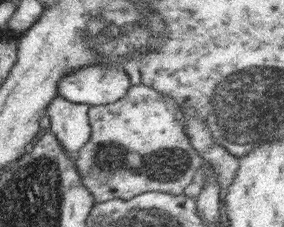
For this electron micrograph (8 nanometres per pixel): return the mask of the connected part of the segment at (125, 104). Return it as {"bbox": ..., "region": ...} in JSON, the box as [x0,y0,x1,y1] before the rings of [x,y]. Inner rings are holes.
{"bbox":[75,84,204,204],"region":[[[144,84],[131,85],[122,99],[106,105],[89,106],[87,114],[92,135],[78,150],[75,165],[96,204],[116,198],[128,200],[146,192],[180,195],[187,185],[192,185],[192,177],[204,159],[188,141],[185,115],[172,97]]]}

